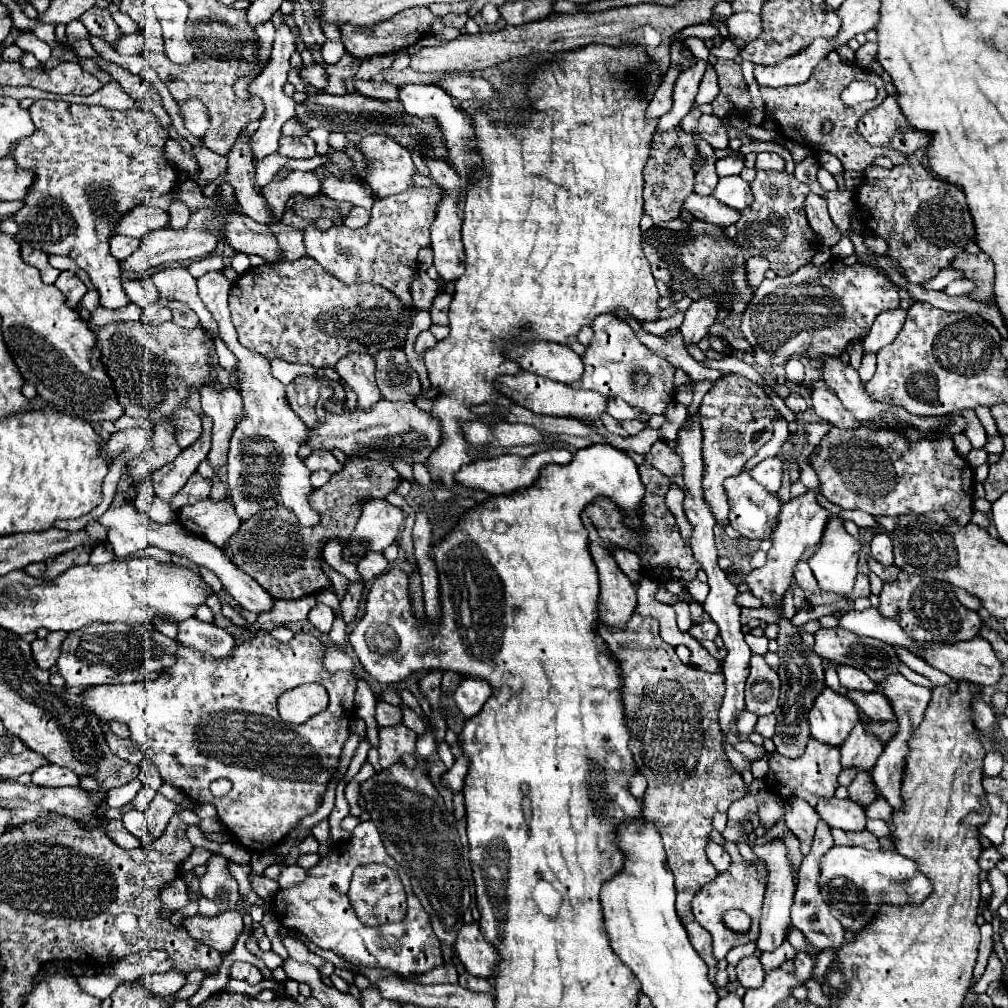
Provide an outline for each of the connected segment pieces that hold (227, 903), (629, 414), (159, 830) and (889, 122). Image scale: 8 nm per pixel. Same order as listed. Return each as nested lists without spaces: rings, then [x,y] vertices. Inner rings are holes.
[[[212,854],[206,862],[206,874],[200,878],[200,892],[208,900],[214,900],[220,912],[236,910],[238,882],[228,870],[228,860],[222,854]]]
[[[608,398],[608,414],[610,416],[614,416],[616,420],[630,420],[630,418],[640,418],[640,410],[636,410],[636,408],[632,408],[632,406],[628,406],[622,398]]]
[[[156,794],[154,800],[152,800],[152,804],[150,804],[150,808],[146,810],[148,832],[150,832],[154,838],[160,838],[160,836],[164,834],[166,826],[168,826],[168,820],[170,820],[174,814],[182,812],[182,810],[186,810],[186,806],[176,804],[176,802],[172,802],[172,800],[164,798],[162,794]]]
[[[896,94],[886,96],[886,100],[878,108],[866,112],[858,120],[858,132],[868,144],[886,146],[906,156],[912,156],[916,150],[926,148],[926,144],[930,142],[930,134],[912,130],[908,122],[904,122]]]

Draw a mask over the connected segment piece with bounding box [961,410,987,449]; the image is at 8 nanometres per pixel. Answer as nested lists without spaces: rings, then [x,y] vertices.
[[[963,410],[961,412],[967,421],[967,428],[964,431],[971,442],[972,448],[983,448],[987,442],[986,431],[978,419],[974,410]]]

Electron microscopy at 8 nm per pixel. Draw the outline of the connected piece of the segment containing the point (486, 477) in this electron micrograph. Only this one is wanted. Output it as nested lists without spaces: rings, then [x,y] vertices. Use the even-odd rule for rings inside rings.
[[[546,450],[546,452],[538,452],[534,456],[528,456],[528,458],[506,454],[506,456],[498,456],[498,458],[490,458],[490,460],[470,462],[470,464],[462,466],[454,476],[456,476],[456,482],[460,486],[466,486],[466,488],[484,490],[484,492],[490,492],[490,494],[512,494],[520,488],[532,486],[532,482],[536,480],[542,466],[546,466],[546,464],[568,464],[570,460],[572,460],[572,454],[568,450]]]

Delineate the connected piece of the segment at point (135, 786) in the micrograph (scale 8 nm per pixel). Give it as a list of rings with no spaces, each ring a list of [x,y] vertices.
[[[134,778],[132,782],[128,782],[128,784],[120,786],[120,788],[108,790],[108,802],[106,802],[106,806],[112,806],[112,808],[122,808],[122,806],[126,806],[128,802],[134,800],[134,796],[136,796],[136,792],[138,792],[140,788],[142,788],[142,782],[140,782],[138,778]]]

